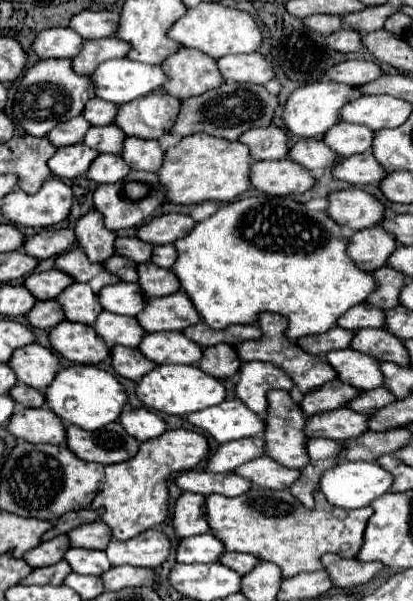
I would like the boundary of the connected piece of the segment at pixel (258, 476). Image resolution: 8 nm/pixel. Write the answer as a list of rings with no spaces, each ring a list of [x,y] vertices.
[[[260,456],[256,460],[250,460],[242,466],[238,466],[234,470],[234,474],[244,476],[254,486],[272,488],[272,490],[286,490],[298,478],[298,470],[284,468],[268,456]]]

